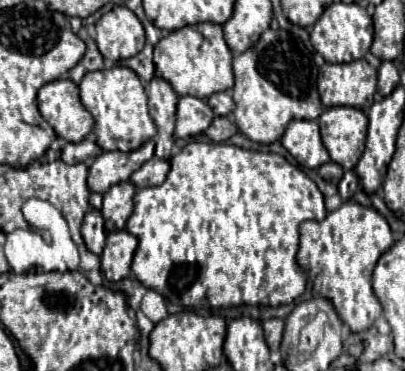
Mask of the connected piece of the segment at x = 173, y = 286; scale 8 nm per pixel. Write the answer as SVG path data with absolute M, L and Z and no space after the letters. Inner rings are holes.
M188 143L180 153L170 159L170 173L166 181L158 187L140 189L134 195L134 213L126 223L126 231L138 239L138 247L132 261L132 271L136 279L146 287L158 291L166 301L182 307L238 307L238 305L264 305L264 307L278 307L296 301L306 289L306 273L296 263L298 251L298 225L306 219L322 221L326 217L324 195L318 191L316 183L308 179L298 167L290 165L284 157L276 153L262 153L262 151L246 151L228 143Z

